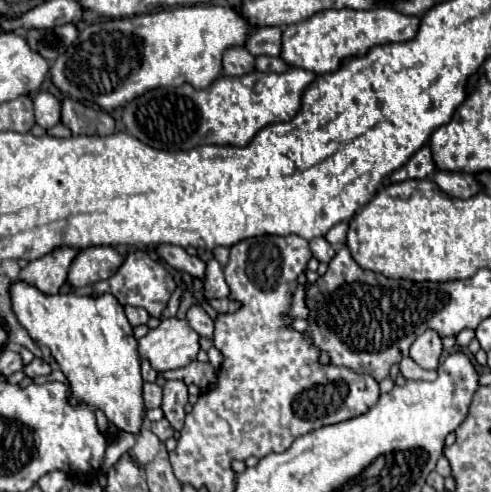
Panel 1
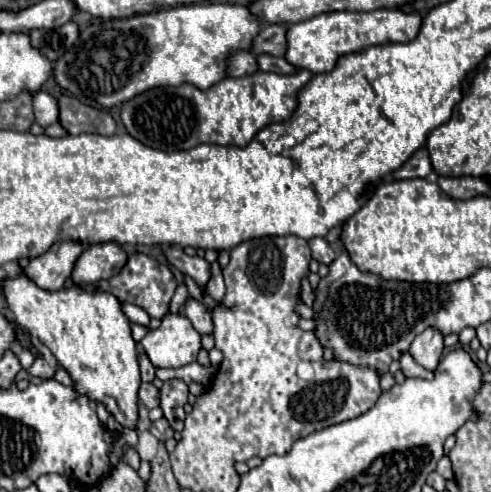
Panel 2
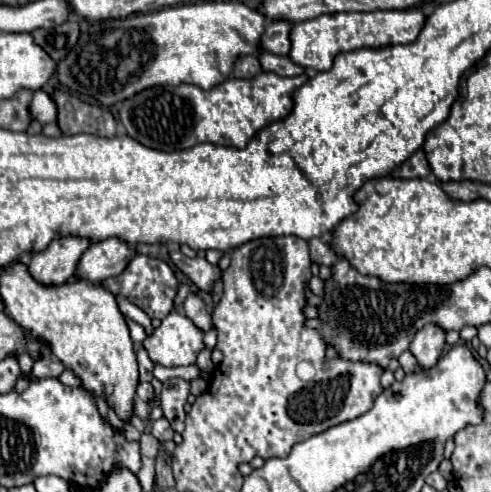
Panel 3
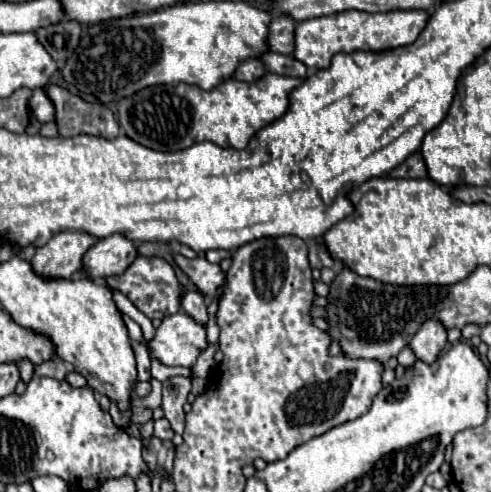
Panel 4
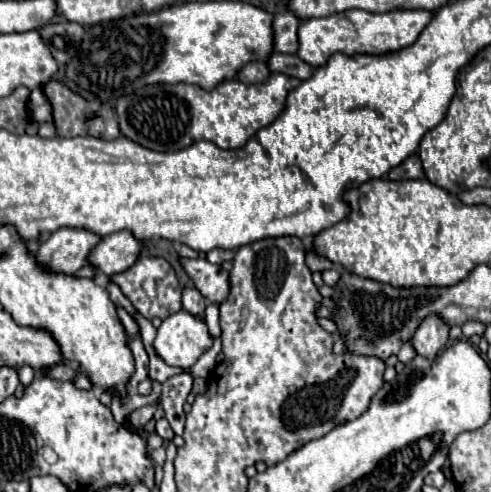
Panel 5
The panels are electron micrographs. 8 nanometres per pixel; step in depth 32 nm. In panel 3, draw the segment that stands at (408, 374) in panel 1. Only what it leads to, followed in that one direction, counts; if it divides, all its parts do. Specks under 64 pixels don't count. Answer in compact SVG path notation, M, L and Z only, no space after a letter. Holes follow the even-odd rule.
M404 350L402 354L400 354L400 358L398 358L398 362L400 362L400 366L404 368L404 372L408 374L408 372L416 372L416 358L414 358L414 354L410 352L410 350Z

